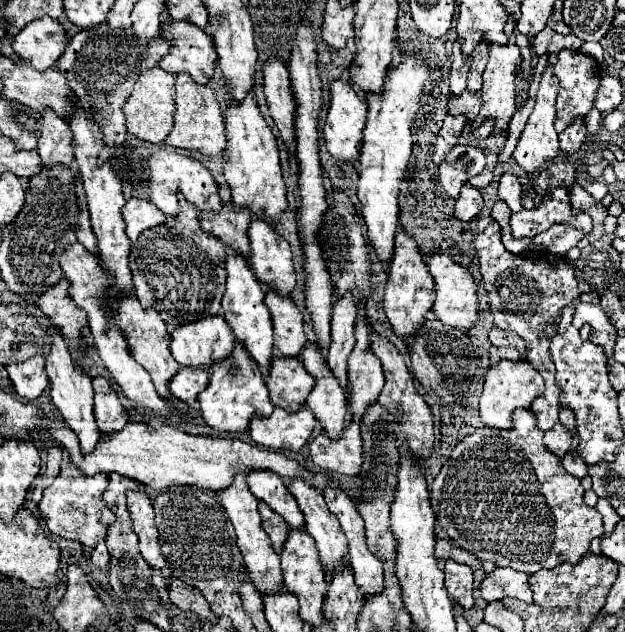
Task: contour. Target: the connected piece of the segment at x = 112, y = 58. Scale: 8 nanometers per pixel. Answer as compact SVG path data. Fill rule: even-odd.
M100 24L88 30L80 30L72 42L66 46L62 58L58 60L58 70L68 78L72 90L78 94L80 106L90 106L96 110L96 122L104 130L106 142L124 142L126 126L122 104L130 97L141 68L152 68L168 52L168 42L156 36L148 46L140 46L132 30L112 30L108 24Z

